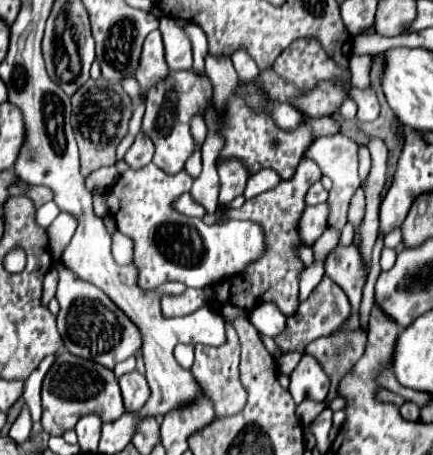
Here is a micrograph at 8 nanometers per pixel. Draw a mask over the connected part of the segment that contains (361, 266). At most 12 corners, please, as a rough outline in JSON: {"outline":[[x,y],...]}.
{"outline":[[355,245],[333,249],[325,273],[359,315],[369,275]]}

